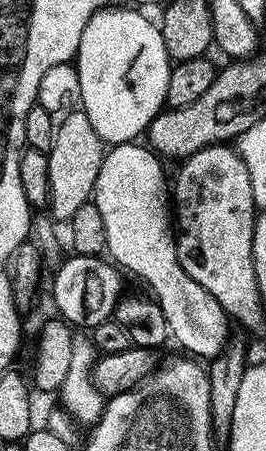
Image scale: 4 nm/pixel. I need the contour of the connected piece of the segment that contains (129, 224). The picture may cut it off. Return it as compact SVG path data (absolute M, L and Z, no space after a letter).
M133 141L111 146L103 154L100 173L94 184L92 201L103 216L107 254L119 268L125 272L130 271L150 285L154 291L153 298L164 313L164 319L168 322L171 338L175 343L177 341L182 348L190 352L187 354L209 361L218 357L225 349L231 336L231 322L215 297L204 291L184 271L176 258L176 233L172 222L168 177L165 177L162 169L163 162L152 149L138 144L140 143Z

